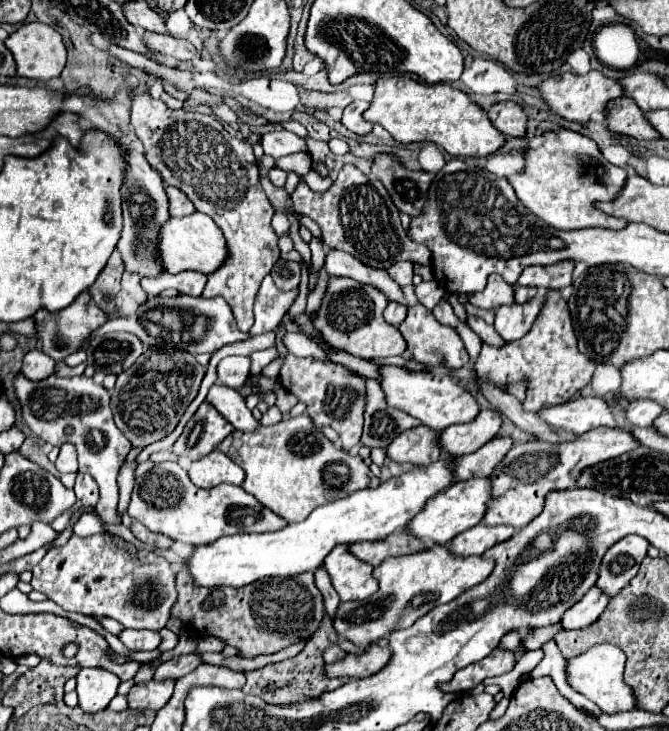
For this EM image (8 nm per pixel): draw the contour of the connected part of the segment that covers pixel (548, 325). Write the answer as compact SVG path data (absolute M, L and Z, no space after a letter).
M550 290L546 292L546 300L538 318L534 320L532 330L524 338L508 342L504 348L482 344L482 352L474 368L480 378L486 378L488 382L494 382L498 386L526 380L528 388L524 410L538 412L542 406L568 402L576 392L590 384L596 364L578 350L578 340L574 336L566 300L560 296L558 290Z

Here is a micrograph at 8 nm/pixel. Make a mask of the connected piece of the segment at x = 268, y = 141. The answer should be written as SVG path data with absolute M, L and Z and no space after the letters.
M274 130L262 136L262 148L264 148L264 154L272 158L282 158L282 156L306 150L306 142L288 130Z

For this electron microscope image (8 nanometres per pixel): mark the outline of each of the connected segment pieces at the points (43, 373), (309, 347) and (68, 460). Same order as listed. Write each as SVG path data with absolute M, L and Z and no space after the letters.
M30 350L24 356L24 364L22 364L22 374L30 380L42 380L48 378L50 374L54 374L54 358L50 358L48 354L44 354L42 350Z
M286 334L284 338L284 346L288 348L290 354L298 356L298 358L316 358L316 360L322 360L322 362L330 362L330 358L326 356L326 352L322 348L316 346L316 342L312 342L310 338L306 336L300 336L300 334Z
M62 444L60 446L60 454L56 458L56 468L58 472L66 474L66 472L76 472L78 470L78 462L76 462L76 448L72 444Z

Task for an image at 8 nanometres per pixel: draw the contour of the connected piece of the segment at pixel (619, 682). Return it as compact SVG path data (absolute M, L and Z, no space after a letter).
M612 644L596 645L584 654L567 660L568 680L574 690L590 698L602 712L616 714L616 712L630 712L636 710L636 696L628 688L628 684L622 678L626 655L620 648Z

